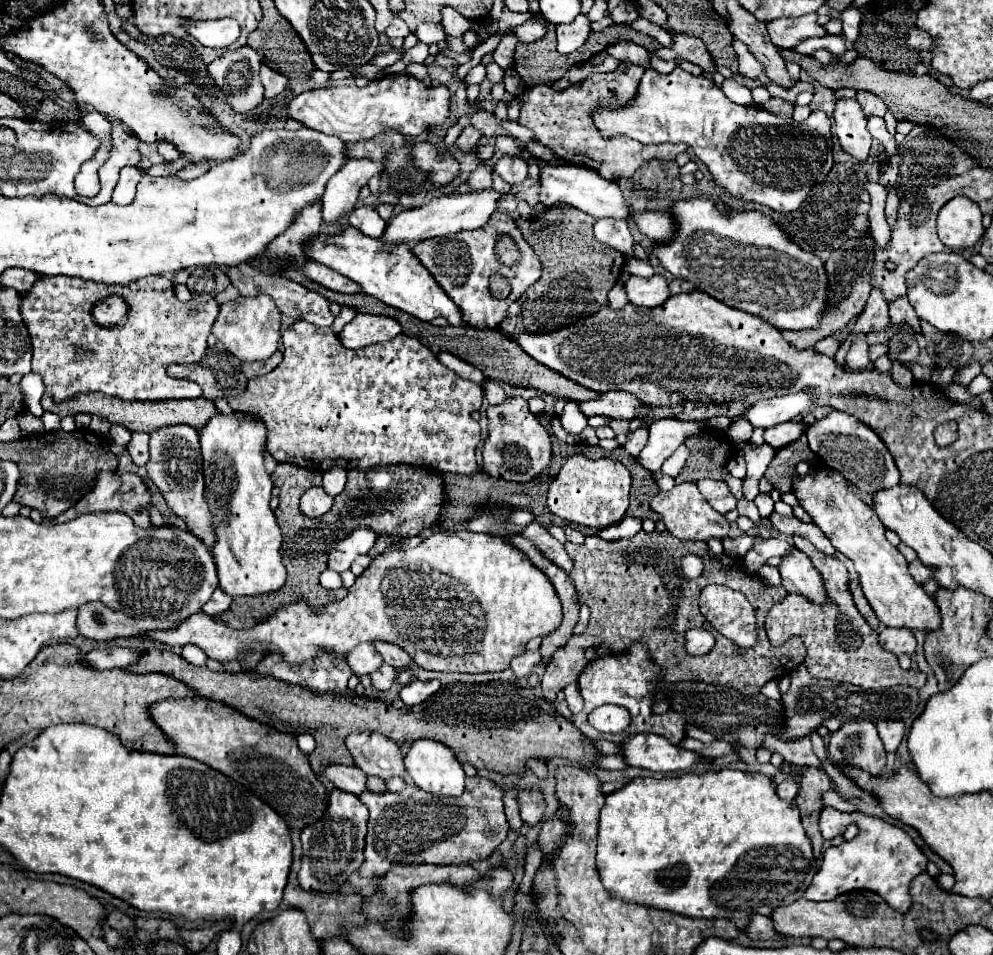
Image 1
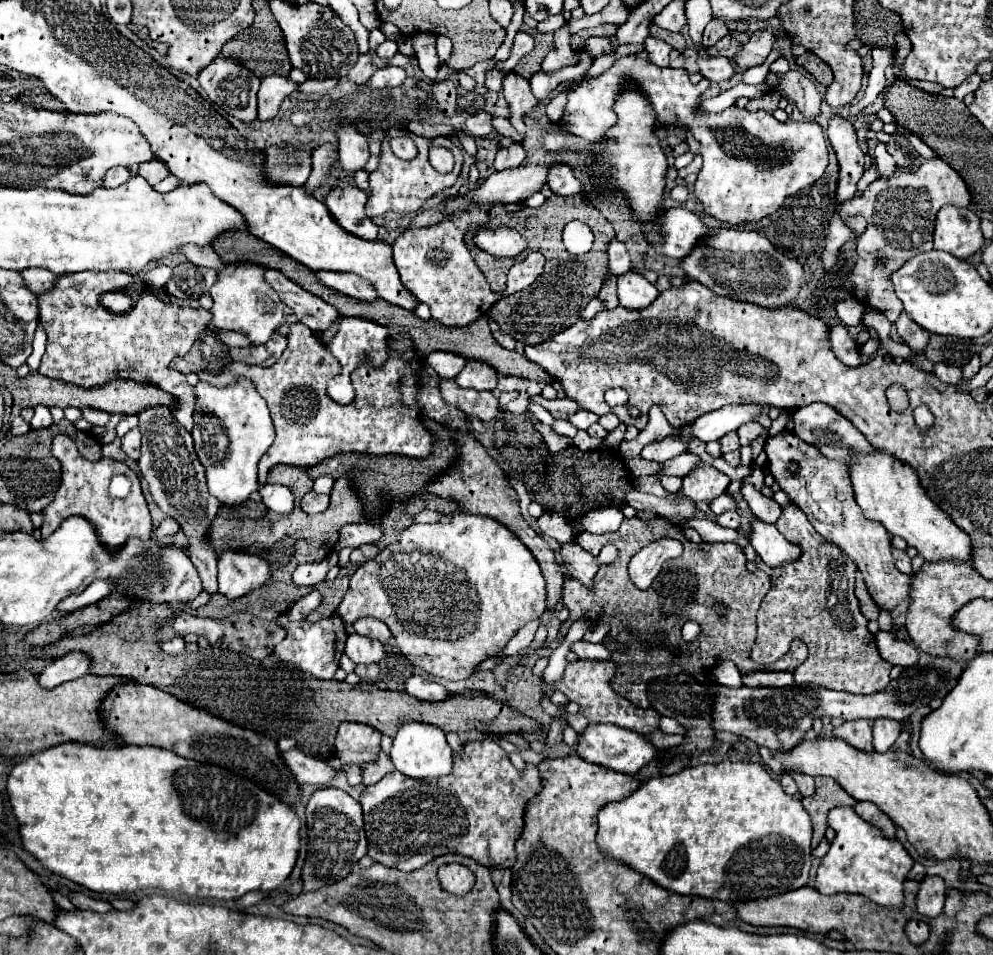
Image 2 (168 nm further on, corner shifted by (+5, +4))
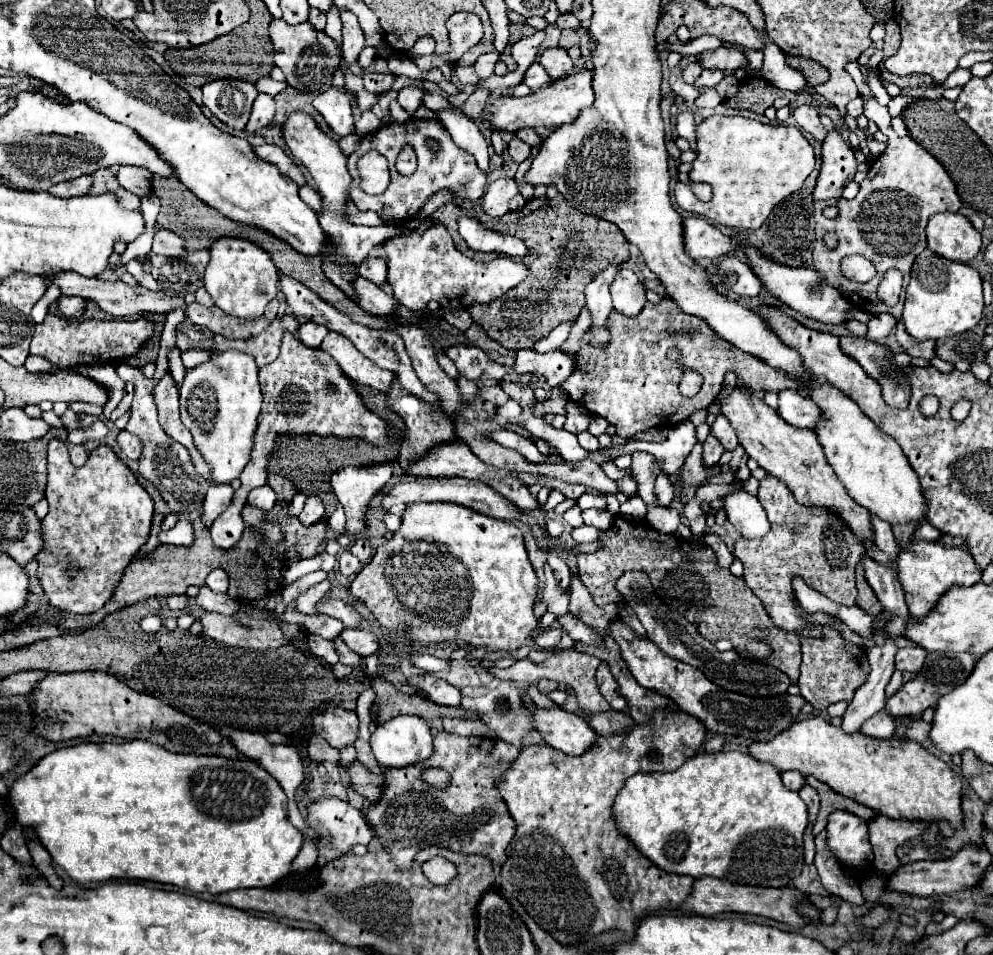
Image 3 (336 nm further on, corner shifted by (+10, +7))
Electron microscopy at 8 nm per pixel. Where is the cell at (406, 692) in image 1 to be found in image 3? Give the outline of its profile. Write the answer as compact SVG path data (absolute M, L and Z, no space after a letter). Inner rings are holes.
M433 674L413 676L413 678L409 678L409 686L413 690L429 696L429 700L443 704L443 706L459 706L459 702L461 702L461 692L455 686L451 686L449 682L435 678Z

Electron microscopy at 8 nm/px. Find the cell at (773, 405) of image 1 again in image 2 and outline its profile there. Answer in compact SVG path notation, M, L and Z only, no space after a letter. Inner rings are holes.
M744 403L744 405L728 405L718 411L710 411L706 415L700 415L692 423L692 437L700 439L704 443L718 441L722 435L736 431L746 421L754 421L762 409L762 405L756 403Z

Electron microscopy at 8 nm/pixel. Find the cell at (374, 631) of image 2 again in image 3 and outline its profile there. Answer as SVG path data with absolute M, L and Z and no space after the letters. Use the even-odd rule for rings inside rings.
M329 600L329 602L317 602L317 610L323 614L329 614L345 624L345 628L357 628L363 620L363 616L343 600Z

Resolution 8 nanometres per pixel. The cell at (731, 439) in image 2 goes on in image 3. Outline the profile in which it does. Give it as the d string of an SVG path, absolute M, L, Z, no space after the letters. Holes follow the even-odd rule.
M709 434L707 440L705 440L705 444L703 444L703 462L705 462L705 466L717 464L723 452L725 452L723 444L713 434Z

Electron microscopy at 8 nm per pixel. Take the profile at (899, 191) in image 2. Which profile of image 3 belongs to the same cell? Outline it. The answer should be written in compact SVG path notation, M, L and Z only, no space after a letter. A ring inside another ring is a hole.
M871 100L865 104L865 116L873 120L883 134L887 134L889 138L887 150L877 160L873 160L867 172L867 178L861 182L861 190L857 198L853 200L835 198L835 200L813 204L813 218L817 222L813 266L819 268L819 272L825 276L825 282L833 284L833 288L837 288L859 310L865 310L869 314L887 312L899 320L903 312L903 294L897 306L887 306L877 296L879 280L887 270L897 268L901 270L905 278L903 282L907 286L913 260L917 258L917 254L921 254L927 248L925 226L929 216L937 212L957 212L961 208L961 200L945 168L927 150L923 150L911 136L901 138L893 132L887 106L881 106L877 100ZM825 206L837 206L839 218L835 220L825 218L823 216ZM827 232L835 232L839 238L839 244L833 250L827 248L823 242L823 236ZM849 254L861 254L867 260L871 260L877 268L877 276L871 282L863 282L863 284L845 278L841 272L841 260Z

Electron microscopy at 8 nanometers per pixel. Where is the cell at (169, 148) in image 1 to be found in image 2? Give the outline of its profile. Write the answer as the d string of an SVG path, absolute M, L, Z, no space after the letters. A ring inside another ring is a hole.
M154 159L154 161L150 161L150 163L140 165L136 173L138 173L140 177L144 177L150 185L156 185L156 183L160 183L164 177L168 177L166 167L162 167L162 163L158 163L158 159Z

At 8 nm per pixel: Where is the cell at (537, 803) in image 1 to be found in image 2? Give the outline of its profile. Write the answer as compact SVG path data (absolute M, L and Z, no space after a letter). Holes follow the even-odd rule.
M492 739L466 741L462 743L460 753L452 753L452 757L454 769L446 777L412 779L398 771L392 771L376 785L364 789L364 827L368 837L368 855L374 861L406 873L416 871L430 859L436 859L446 853L462 853L490 869L508 869L514 865L514 843L524 827L524 807L528 799L532 799L542 787L536 765L528 763L524 771L516 771L506 751Z

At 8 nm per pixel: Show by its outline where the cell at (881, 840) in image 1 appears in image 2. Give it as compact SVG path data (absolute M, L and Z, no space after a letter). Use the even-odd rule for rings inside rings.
M836 807L834 811L830 811L828 825L836 831L836 837L830 843L830 849L834 845L834 859L822 859L814 883L816 891L822 895L858 893L880 905L898 907L904 899L902 895L904 879L914 865L912 857L904 851L900 841L886 839L882 831L870 827L864 819L860 819L852 807ZM836 849L838 849L838 857L836 857Z

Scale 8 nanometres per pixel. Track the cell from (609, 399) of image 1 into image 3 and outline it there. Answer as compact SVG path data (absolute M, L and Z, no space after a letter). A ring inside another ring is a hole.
M501 382L501 388L513 398L517 400L521 406L535 406L537 398L533 394L533 388L525 386L525 384L517 384L517 382Z

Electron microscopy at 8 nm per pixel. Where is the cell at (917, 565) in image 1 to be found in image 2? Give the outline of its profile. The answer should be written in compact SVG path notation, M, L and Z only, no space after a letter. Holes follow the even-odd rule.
M892 549L892 557L894 557L894 563L896 563L896 567L898 567L902 573L906 573L906 575L912 575L910 557L908 557L908 553L906 553L906 551L902 551L902 549Z

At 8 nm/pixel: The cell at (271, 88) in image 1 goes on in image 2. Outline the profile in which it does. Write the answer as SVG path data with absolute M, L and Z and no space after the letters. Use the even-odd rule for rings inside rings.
M270 75L262 79L262 87L258 91L258 119L270 121L278 115L282 101L296 91L296 83L292 83L288 77L282 75Z

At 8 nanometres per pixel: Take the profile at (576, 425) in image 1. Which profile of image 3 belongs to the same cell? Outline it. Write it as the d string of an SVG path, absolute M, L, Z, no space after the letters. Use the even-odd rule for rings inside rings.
M509 400L507 404L503 404L503 406L499 408L499 414L501 414L501 416L505 416L507 420L515 422L515 418L519 418L519 416L523 414L523 408L521 408L521 404L519 404L519 402Z

